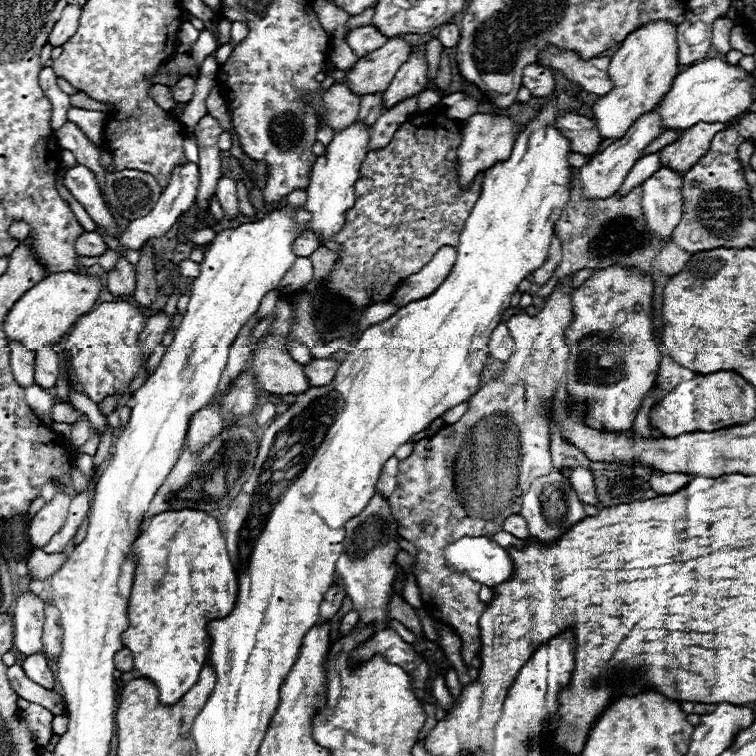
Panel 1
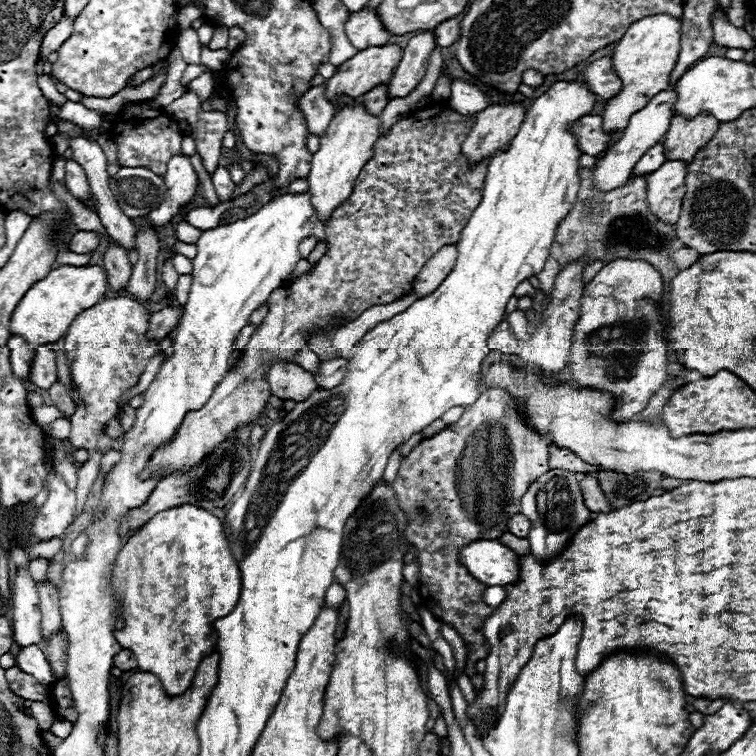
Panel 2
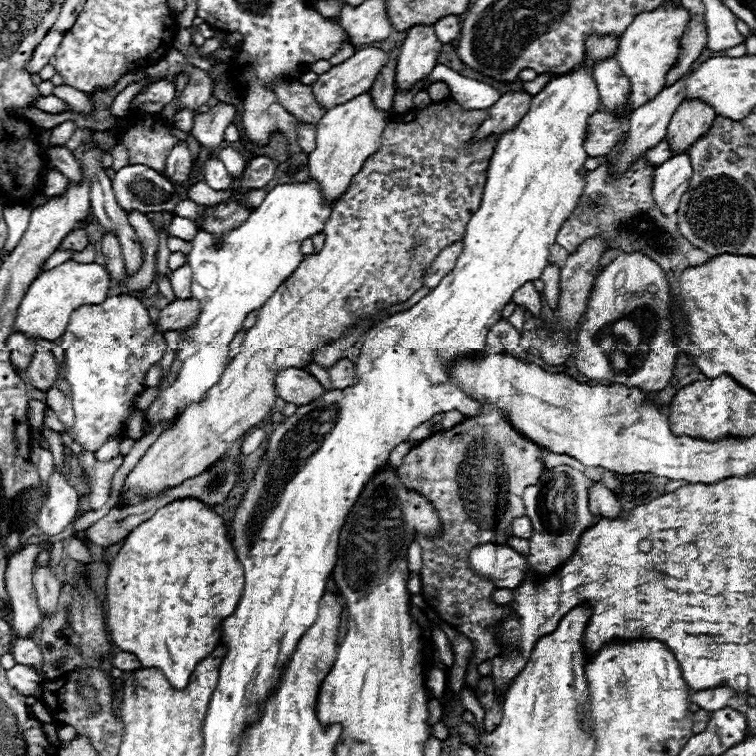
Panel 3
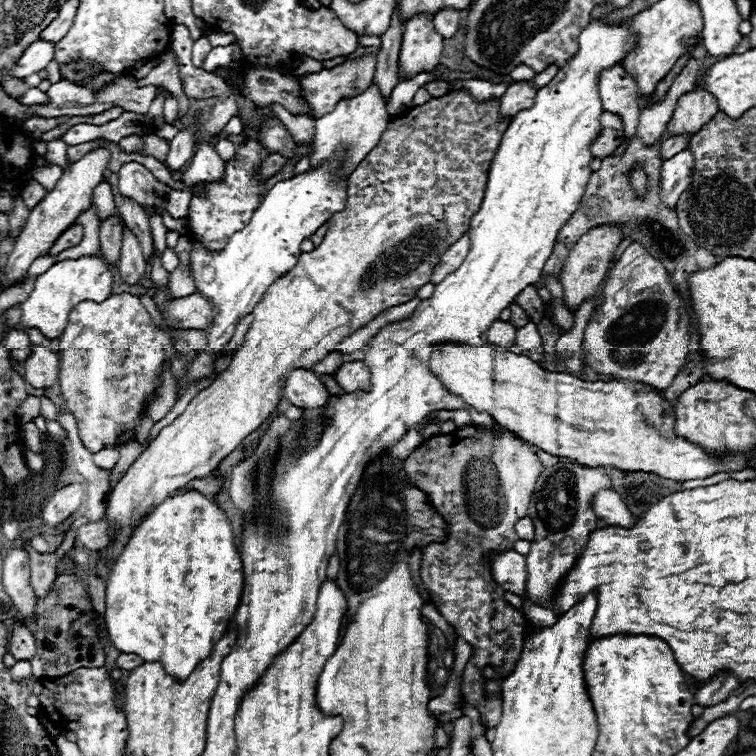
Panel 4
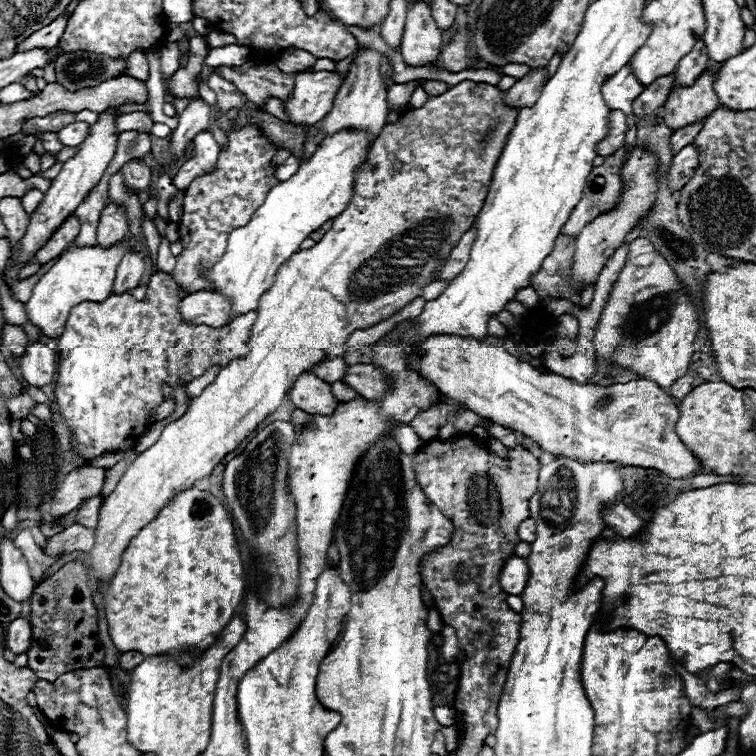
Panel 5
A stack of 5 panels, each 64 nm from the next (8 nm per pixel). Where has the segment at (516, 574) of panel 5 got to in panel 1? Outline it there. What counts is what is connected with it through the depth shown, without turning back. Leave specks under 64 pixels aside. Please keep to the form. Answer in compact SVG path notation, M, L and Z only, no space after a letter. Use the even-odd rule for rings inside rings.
M486 536L460 538L446 546L446 566L456 572L468 574L474 582L496 586L514 576L514 564L506 554L506 548L498 546Z

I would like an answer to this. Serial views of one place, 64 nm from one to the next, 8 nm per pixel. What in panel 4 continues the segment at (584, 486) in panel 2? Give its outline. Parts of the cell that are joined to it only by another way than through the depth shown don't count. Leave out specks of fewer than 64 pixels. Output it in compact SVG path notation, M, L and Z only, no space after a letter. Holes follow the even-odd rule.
M600 490L596 494L596 502L594 502L594 512L600 520L604 520L608 526L622 526L622 528L630 528L634 526L636 518L632 516L632 512L628 510L628 506L622 502L622 498L612 492L612 490Z

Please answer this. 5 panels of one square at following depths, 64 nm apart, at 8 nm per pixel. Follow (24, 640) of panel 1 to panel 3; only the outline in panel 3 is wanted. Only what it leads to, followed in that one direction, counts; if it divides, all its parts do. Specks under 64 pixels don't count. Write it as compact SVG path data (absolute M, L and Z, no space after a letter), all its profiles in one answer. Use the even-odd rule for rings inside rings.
M30 544L28 548L12 554L4 574L6 592L12 602L12 626L20 636L32 636L34 628L38 628L42 620L36 592L32 588L32 562L38 552L38 546Z

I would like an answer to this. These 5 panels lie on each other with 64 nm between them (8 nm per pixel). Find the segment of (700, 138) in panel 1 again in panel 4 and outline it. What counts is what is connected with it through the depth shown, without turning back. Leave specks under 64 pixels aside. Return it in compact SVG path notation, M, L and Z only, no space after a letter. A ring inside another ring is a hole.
M702 86L694 88L692 92L682 94L678 98L674 114L670 122L666 124L666 134L676 136L676 134L696 134L714 114L718 112L718 102L716 98Z

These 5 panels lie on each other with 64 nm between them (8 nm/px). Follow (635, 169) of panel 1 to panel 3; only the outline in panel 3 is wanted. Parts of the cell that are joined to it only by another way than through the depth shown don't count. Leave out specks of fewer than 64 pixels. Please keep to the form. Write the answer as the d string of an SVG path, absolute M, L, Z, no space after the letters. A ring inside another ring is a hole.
M662 140L660 144L656 144L654 148L650 148L650 150L646 152L646 158L648 158L654 166L660 166L660 164L666 162L666 158L670 158L670 156L672 156L672 148L670 148L668 140Z

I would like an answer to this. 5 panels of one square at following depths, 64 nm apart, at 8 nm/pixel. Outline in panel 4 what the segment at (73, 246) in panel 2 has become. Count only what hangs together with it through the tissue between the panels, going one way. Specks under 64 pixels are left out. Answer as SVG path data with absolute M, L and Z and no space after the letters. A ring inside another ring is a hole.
M74 224L74 226L66 228L66 230L58 236L58 240L54 242L54 246L52 246L46 254L56 256L56 254L60 254L60 252L62 252L62 250L66 250L66 248L76 246L80 240L82 240L82 226L80 226L80 224Z

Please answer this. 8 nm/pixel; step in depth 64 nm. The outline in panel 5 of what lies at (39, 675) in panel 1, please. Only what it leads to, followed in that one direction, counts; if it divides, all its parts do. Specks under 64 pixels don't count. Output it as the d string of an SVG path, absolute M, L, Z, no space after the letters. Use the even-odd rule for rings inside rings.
M16 618L10 622L10 626L6 628L6 646L14 652L26 652L30 646L30 638L32 638L32 628L28 624L26 618Z

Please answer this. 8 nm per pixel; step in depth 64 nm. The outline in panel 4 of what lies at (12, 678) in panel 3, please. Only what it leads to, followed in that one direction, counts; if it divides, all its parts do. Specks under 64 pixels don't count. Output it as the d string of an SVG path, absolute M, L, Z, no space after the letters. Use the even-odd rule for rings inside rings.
M18 660L18 662L12 666L12 676L14 676L14 680L22 680L22 678L26 678L26 676L30 676L30 674L32 674L32 666L30 666L28 660Z

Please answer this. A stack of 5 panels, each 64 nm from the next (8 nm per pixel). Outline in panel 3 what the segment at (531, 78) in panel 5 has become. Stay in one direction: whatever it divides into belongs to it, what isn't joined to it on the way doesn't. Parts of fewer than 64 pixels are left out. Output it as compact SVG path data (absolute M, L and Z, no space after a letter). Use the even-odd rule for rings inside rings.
M524 90L506 92L496 104L490 106L490 118L478 128L476 138L484 138L494 132L504 134L512 130L522 118L522 114L526 114L526 110L530 108L530 98L532 96Z

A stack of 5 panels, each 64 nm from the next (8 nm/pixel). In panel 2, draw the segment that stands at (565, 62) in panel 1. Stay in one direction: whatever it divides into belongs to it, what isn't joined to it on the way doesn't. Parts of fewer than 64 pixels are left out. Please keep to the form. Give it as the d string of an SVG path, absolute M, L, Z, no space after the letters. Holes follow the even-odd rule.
M600 58L592 62L588 68L584 68L580 74L588 82L588 86L604 100L618 96L622 90L622 80L616 76L612 68L612 58Z

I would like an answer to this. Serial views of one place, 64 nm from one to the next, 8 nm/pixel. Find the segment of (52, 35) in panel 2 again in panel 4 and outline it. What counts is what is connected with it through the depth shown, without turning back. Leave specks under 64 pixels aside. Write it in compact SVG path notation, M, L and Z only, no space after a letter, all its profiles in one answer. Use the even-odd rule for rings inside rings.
M34 42L24 50L24 54L18 58L16 66L10 70L16 78L26 78L30 74L36 74L48 66L48 62L54 58L54 44L50 42Z

